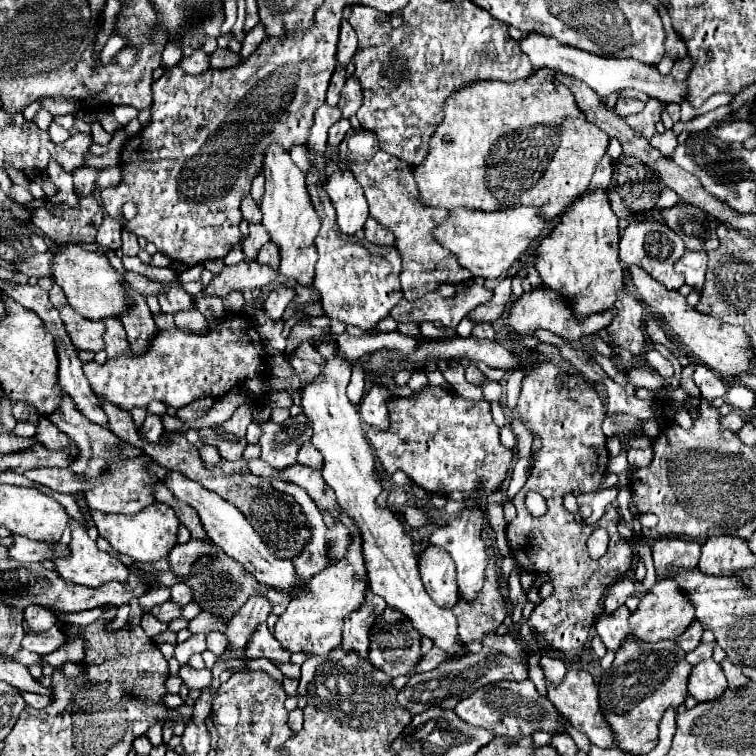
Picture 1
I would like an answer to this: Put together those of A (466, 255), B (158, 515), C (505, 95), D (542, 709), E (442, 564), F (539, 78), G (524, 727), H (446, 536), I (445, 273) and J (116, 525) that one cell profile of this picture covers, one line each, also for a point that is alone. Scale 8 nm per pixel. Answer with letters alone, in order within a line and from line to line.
A
B J
C F
D G
E
H
I

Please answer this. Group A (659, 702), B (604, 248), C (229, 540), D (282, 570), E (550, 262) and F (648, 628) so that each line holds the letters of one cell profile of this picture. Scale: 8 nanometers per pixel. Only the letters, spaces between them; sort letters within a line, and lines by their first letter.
A
B E
C D
F

